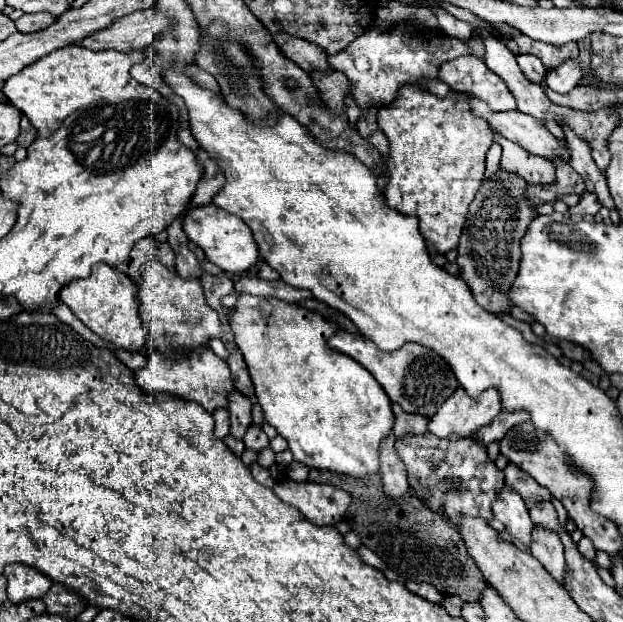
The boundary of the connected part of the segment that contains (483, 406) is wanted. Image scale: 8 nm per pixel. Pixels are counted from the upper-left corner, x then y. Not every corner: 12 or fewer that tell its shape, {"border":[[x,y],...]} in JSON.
{"border":[[458,387],[430,419],[428,433],[472,437],[490,425],[494,389],[470,401]]}

